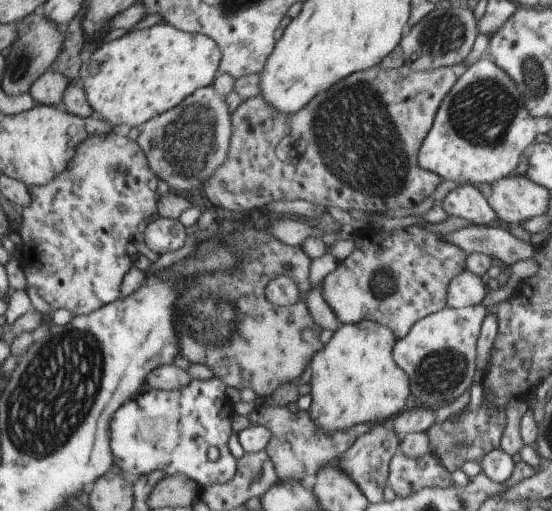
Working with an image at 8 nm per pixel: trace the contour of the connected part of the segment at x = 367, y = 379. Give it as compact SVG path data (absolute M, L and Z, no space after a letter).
M362 319L358 323L341 324L326 347L314 355L308 377L311 381L309 413L324 435L350 431L359 424L382 423L384 419L390 422L390 417L406 407L410 377L394 359L396 345L397 336L390 327Z

